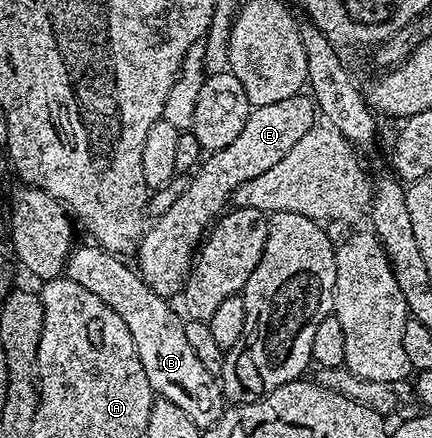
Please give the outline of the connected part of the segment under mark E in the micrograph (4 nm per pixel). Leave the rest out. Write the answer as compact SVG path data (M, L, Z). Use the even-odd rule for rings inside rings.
M308 95L282 99L282 103L255 106L246 119L242 133L226 148L209 152L191 174L186 191L178 195L174 207L170 207L170 211L155 218L145 228L140 244L134 250L134 265L140 278L158 295L175 298L175 293L177 296L183 290L184 278L188 276L194 254L210 224L225 210L236 188L254 179L254 175L262 175L262 171L270 171L270 167L275 167L317 121L316 102Z

